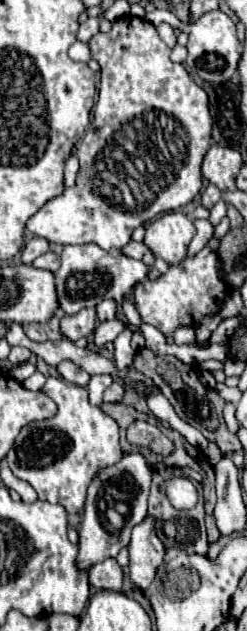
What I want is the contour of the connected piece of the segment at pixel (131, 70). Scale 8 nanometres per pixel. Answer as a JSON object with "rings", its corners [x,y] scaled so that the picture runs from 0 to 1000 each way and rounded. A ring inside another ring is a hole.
{"rings":[[[490,27],[457,36],[441,52],[393,52],[385,59],[360,62],[360,78],[368,78],[368,90],[409,103],[409,132],[401,132],[401,157],[385,163],[377,173],[377,195],[360,201],[360,208],[344,211],[328,233],[312,239],[312,252],[320,252],[320,274],[312,274],[312,290],[287,300],[263,300],[239,312],[190,319],[117,350],[109,350],[109,366],[117,372],[150,372],[150,376],[182,376],[206,385],[247,385],[247,388],[296,388],[296,385],[393,385],[409,395],[425,398],[457,398],[457,395],[498,395],[522,382],[530,382],[530,369],[547,360],[579,357],[587,350],[628,347],[644,338],[668,334],[700,334],[717,328],[757,325],[765,319],[781,319],[781,312],[806,306],[814,300],[814,255],[846,236],[846,223],[854,223],[854,198],[862,189],[846,182],[846,160],[838,160],[838,147],[789,135],[789,128],[765,122],[765,116],[749,113],[741,103],[692,100],[684,87],[692,78],[660,68],[660,62],[644,59],[636,46],[595,33],[595,30],[563,30],[563,27]]]}

